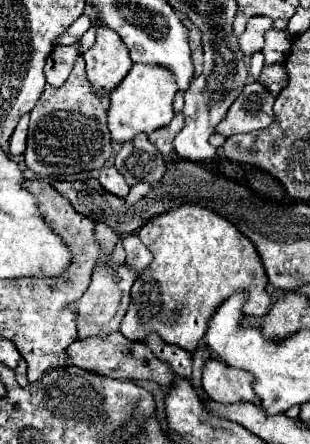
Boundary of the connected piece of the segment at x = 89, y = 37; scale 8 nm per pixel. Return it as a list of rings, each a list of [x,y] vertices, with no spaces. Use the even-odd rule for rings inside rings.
[[[100,18],[96,20],[96,24],[92,26],[80,39],[80,52],[81,54],[85,53],[89,48],[91,48],[95,43],[95,35],[96,28],[100,28],[102,26],[102,22],[100,22]]]

